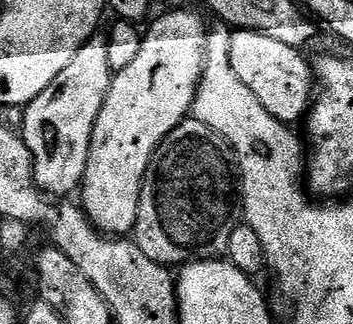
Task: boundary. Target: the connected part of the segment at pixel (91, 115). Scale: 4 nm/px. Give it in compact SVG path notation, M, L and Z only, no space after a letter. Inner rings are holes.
M94 36L75 52L75 60L71 60L71 64L67 64L67 68L63 68L63 72L59 72L59 76L55 76L55 80L24 107L19 133L31 152L33 181L42 194L61 200L64 194L76 195L80 191L87 172L95 120L99 120L114 73L108 41Z

